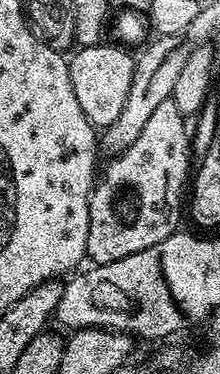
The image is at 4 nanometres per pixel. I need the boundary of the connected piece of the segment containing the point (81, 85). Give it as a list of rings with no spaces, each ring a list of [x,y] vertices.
[[[81,45],[80,51],[77,49],[71,55],[68,63],[70,84],[74,88],[74,96],[78,96],[78,105],[81,106],[82,112],[88,117],[89,122],[97,128],[112,126],[114,120],[118,120],[118,116],[122,116],[126,96],[130,96],[130,84],[134,80],[135,57],[131,53],[128,55],[127,49],[116,46]]]

